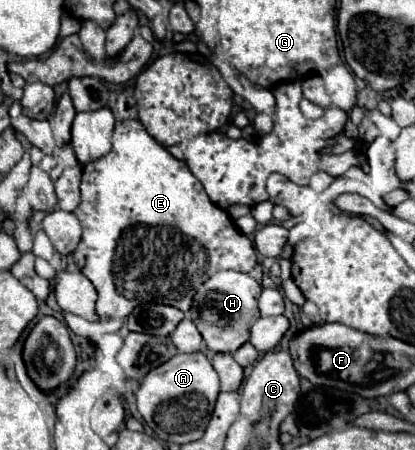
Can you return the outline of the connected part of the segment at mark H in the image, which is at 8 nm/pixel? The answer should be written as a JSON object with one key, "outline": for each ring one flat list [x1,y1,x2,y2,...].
{"outline":[[218,271,212,275,192,301,192,321,196,323,204,343,212,353,236,351,250,337,250,325,258,319,258,295,262,287,248,273,242,271]]}

